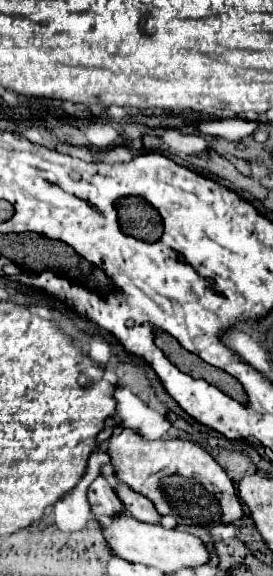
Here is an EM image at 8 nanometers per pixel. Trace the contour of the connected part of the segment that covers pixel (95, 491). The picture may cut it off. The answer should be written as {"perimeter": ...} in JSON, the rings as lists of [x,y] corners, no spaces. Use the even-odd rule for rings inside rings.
{"perimeter":[[[99,475],[87,489],[87,499],[91,505],[91,511],[95,517],[113,517],[115,513],[123,511],[121,501],[117,499],[115,491],[111,489],[111,485],[107,483],[107,479],[103,475]]]}

